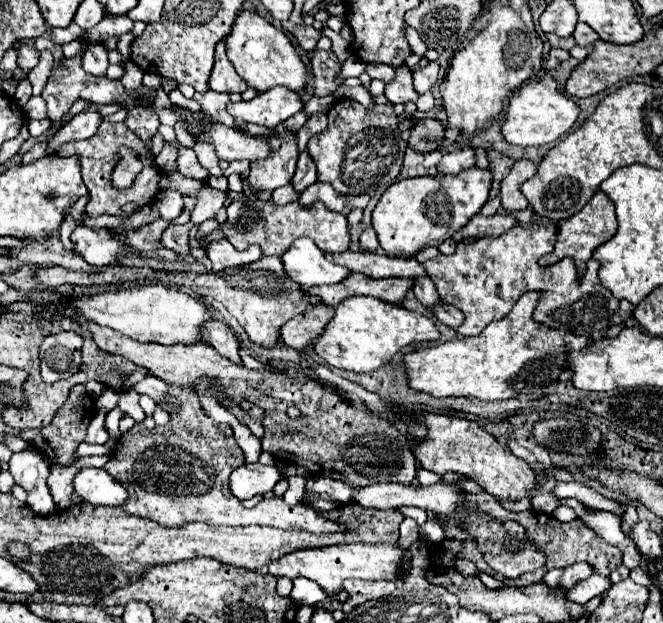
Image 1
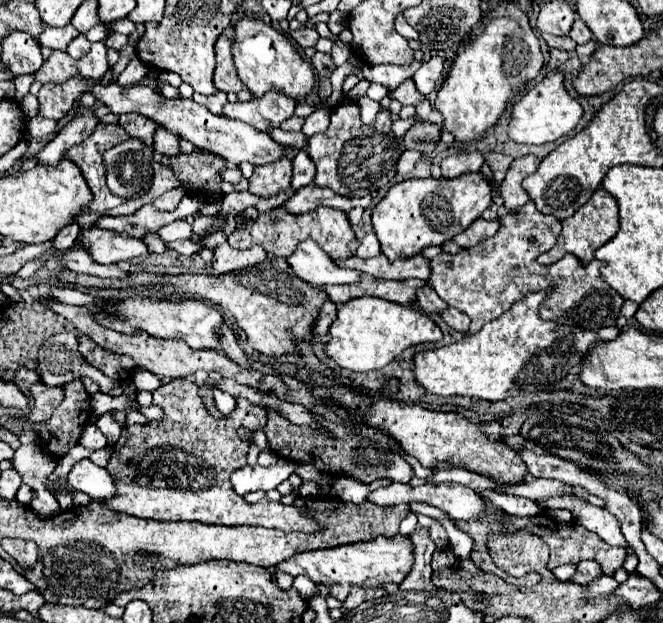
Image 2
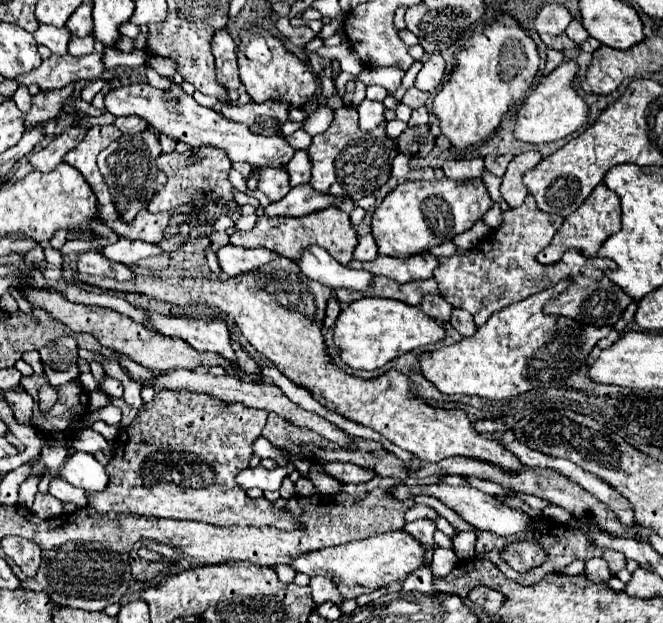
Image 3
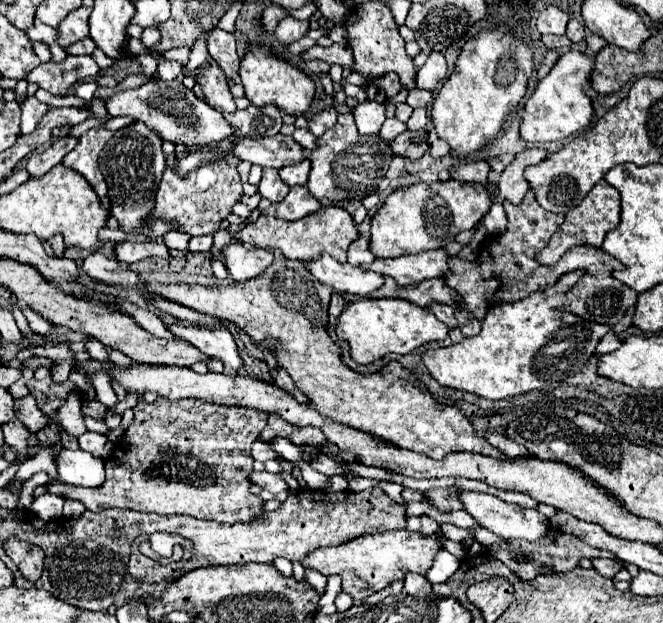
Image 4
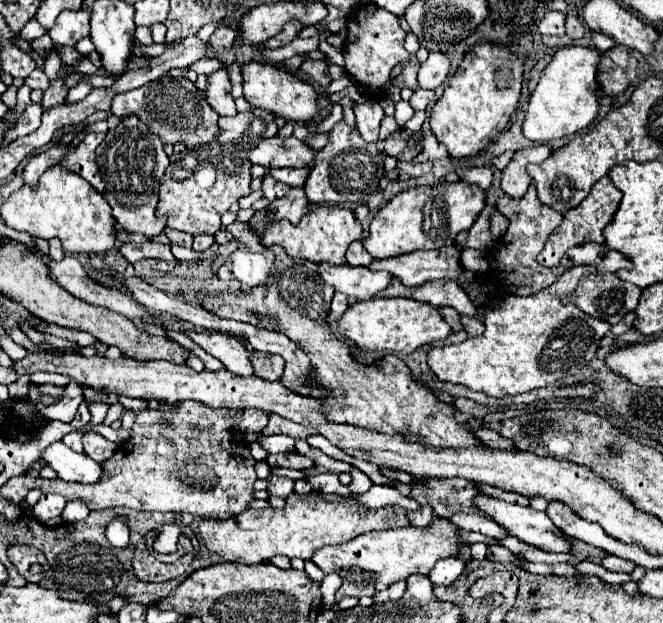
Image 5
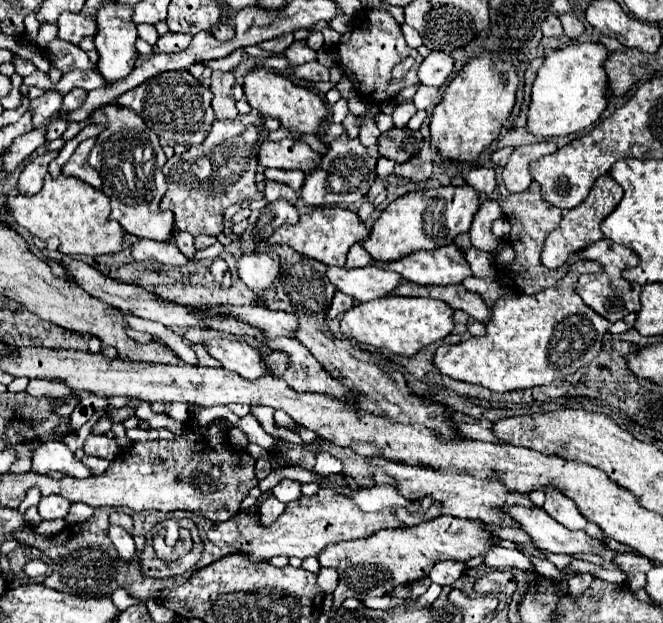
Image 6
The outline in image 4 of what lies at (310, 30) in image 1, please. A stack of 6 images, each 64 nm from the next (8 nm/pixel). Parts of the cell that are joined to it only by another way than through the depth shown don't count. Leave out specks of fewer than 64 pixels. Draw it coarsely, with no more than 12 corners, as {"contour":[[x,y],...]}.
{"contour":[[286,16],[276,26],[276,38],[292,44],[308,34],[308,20]]}

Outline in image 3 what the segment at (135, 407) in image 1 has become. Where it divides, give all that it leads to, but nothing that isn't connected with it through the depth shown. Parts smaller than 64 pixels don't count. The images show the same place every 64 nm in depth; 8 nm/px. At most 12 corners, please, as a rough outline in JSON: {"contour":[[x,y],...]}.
{"contour":[[101,391],[89,394],[89,409],[97,411],[109,405]]}

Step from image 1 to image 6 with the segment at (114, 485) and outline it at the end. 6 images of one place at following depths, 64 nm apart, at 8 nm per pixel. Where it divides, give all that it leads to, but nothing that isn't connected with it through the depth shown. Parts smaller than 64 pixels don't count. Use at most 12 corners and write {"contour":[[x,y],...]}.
{"contour":[[62,440],[44,442],[32,472],[88,478],[92,470]]}

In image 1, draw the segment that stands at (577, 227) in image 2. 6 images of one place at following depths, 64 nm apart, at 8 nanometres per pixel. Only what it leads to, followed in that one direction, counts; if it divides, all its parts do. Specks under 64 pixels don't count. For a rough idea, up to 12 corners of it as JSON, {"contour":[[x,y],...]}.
{"contour":[[598,190],[578,214],[558,222],[554,254],[578,276],[618,230],[614,204]]}

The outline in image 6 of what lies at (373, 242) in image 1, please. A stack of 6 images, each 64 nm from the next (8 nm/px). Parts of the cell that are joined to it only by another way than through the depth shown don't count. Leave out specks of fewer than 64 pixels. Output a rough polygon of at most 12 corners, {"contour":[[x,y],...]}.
{"contour":[[354,244],[348,250],[346,268],[372,264],[372,256]]}

